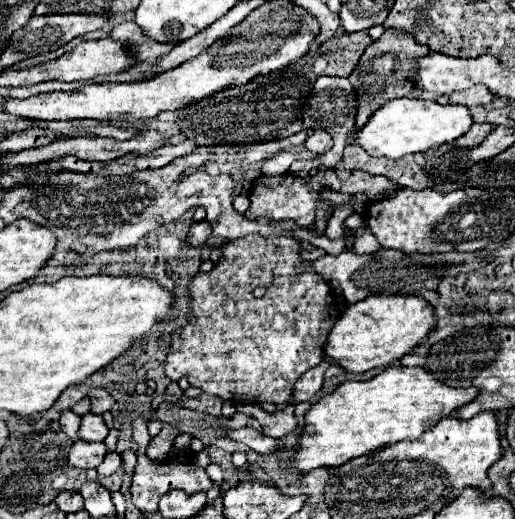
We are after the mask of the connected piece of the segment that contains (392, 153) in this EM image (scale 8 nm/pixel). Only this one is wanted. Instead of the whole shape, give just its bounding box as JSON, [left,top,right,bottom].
[354,98,472,158]

